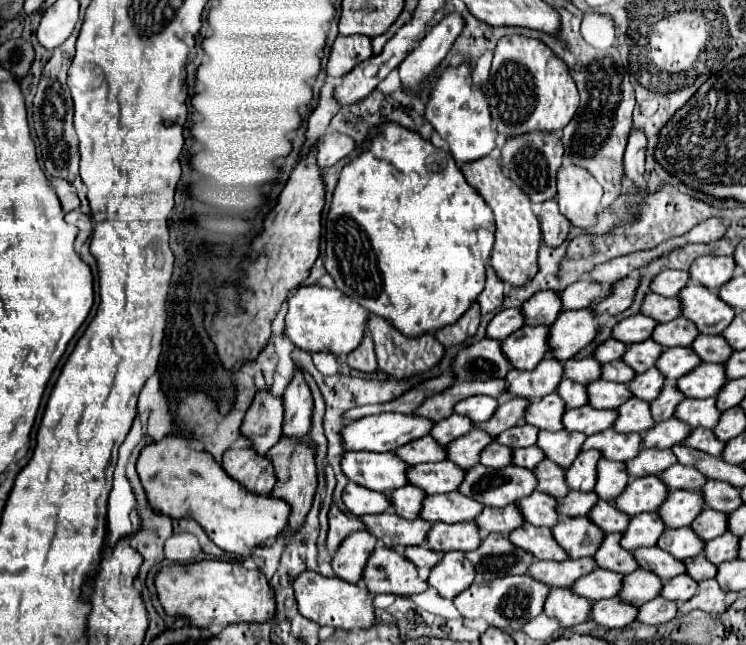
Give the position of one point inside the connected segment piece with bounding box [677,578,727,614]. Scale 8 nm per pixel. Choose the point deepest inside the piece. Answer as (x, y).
(709, 598)

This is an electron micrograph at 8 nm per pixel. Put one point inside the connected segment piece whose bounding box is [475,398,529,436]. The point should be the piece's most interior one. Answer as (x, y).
(510, 413)

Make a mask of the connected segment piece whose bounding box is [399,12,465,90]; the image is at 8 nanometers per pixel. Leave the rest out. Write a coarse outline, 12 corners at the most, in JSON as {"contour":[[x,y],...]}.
{"contour":[[445,14],[401,62],[401,82],[417,90],[461,34],[465,20]]}

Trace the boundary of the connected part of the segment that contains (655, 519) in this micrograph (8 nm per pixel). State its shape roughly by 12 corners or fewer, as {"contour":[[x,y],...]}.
{"contour":[[637,514],[621,536],[625,550],[655,546],[665,526],[653,514]]}

